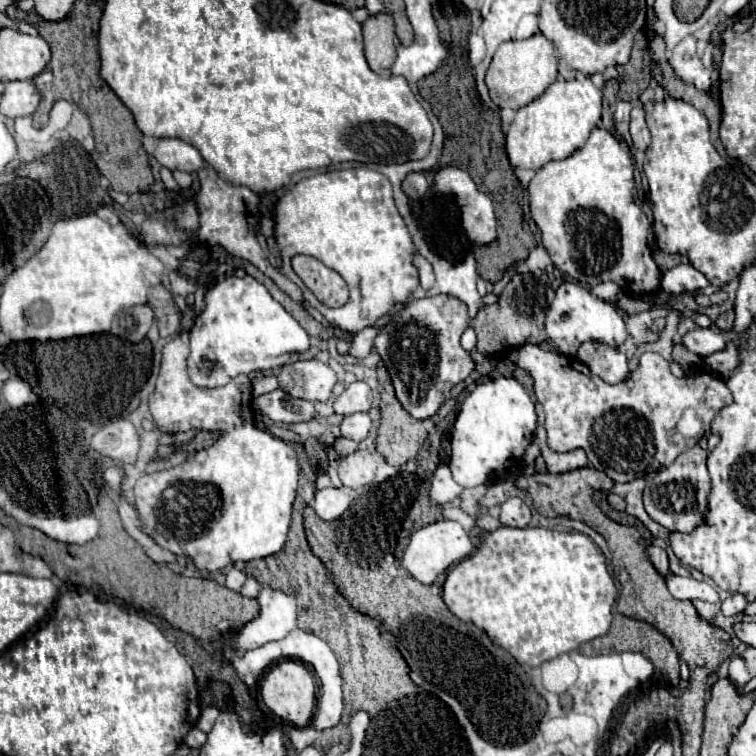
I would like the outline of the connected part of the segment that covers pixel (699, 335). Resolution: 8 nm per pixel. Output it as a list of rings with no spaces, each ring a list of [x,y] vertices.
[[[696,329],[684,335],[684,347],[698,355],[698,357],[708,357],[714,351],[724,349],[726,339],[718,329]]]

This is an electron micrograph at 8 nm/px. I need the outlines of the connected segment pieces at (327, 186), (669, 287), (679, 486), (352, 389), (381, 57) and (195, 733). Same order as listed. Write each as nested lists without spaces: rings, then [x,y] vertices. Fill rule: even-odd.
[[[368,167],[326,171],[296,183],[276,205],[274,235],[282,253],[284,275],[300,287],[304,299],[318,309],[332,327],[348,331],[350,335],[376,325],[390,307],[404,303],[420,285],[418,269],[412,263],[418,251],[394,205],[390,181]],[[298,253],[312,255],[342,275],[350,289],[350,301],[344,307],[324,307],[312,291],[308,291],[290,267],[290,259]]]
[[[684,263],[668,269],[662,277],[662,289],[674,295],[700,291],[706,285],[708,285],[708,279],[700,271],[696,271],[692,265],[684,265]]]
[[[694,445],[686,453],[678,455],[678,459],[660,469],[654,479],[644,489],[644,509],[646,513],[660,525],[664,525],[668,531],[692,531],[702,521],[702,515],[706,511],[706,497],[710,491],[710,475],[706,469],[706,457],[708,451],[700,445]]]
[[[356,381],[344,389],[344,393],[334,401],[334,411],[338,415],[352,415],[358,411],[370,411],[372,389],[364,381]]]
[[[388,13],[370,15],[362,29],[364,29],[364,53],[370,69],[376,73],[388,71],[396,59],[392,15]]]
[[[194,727],[194,729],[186,735],[184,743],[186,743],[188,747],[202,747],[202,745],[206,743],[206,733],[202,733],[198,727]]]

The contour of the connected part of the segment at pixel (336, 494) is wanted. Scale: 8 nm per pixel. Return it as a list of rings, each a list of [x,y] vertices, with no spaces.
[[[326,487],[316,491],[314,499],[314,511],[324,519],[324,521],[334,521],[338,519],[350,505],[350,497],[346,491],[338,487]]]

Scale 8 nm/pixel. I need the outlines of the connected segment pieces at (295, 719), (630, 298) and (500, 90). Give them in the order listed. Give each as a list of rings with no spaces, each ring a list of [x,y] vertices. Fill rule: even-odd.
[[[280,661],[270,667],[270,671],[264,675],[260,683],[260,695],[266,703],[266,707],[276,713],[278,717],[294,723],[294,725],[308,725],[312,711],[316,707],[316,679],[310,675],[310,671],[304,667],[302,661]]]
[[[625,294],[617,302],[617,306],[622,311],[631,314],[646,311],[646,309],[650,309],[650,307],[652,307],[652,303],[646,303],[646,301],[642,301],[642,299],[636,296]]]
[[[532,35],[524,41],[506,41],[498,47],[488,73],[486,73],[486,85],[490,89],[490,97],[498,107],[508,109],[520,109],[534,99],[538,99],[558,77],[558,59],[554,53],[554,45],[542,35]]]

